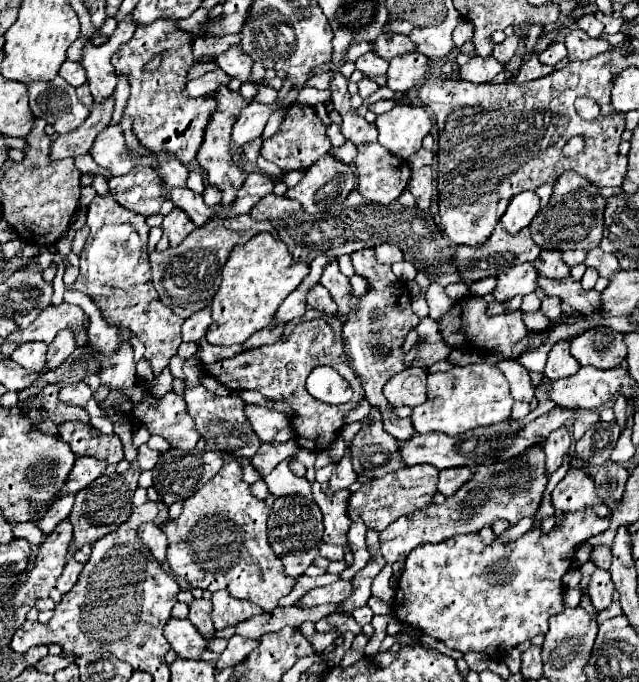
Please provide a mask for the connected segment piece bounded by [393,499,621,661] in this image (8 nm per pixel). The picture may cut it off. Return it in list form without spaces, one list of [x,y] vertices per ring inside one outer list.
[[[603,499],[609,507],[609,517],[599,517],[591,507],[587,511],[577,511],[575,515],[565,515],[553,531],[543,533],[541,525],[527,531],[523,537],[503,543],[495,537],[491,543],[485,543],[477,533],[453,535],[443,543],[421,543],[415,547],[405,563],[405,569],[399,577],[395,591],[393,613],[401,623],[407,623],[413,629],[419,629],[425,635],[443,641],[447,647],[461,653],[485,653],[491,659],[499,661],[509,649],[519,643],[533,639],[535,635],[545,635],[549,629],[549,617],[565,609],[565,585],[563,575],[571,569],[573,555],[577,545],[585,543],[589,537],[595,537],[609,529],[611,513],[619,507],[617,499]]]

